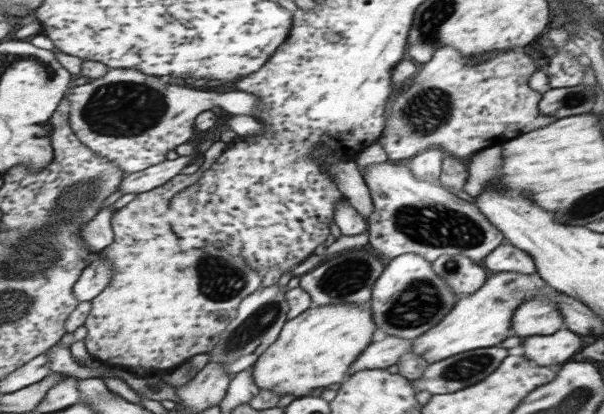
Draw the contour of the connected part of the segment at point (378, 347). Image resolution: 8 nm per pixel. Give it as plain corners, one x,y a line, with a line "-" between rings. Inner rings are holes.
387,335
382,341
372,343
349,369
349,376
367,369
386,369
400,361
402,355
413,353
414,343
412,339
402,339

